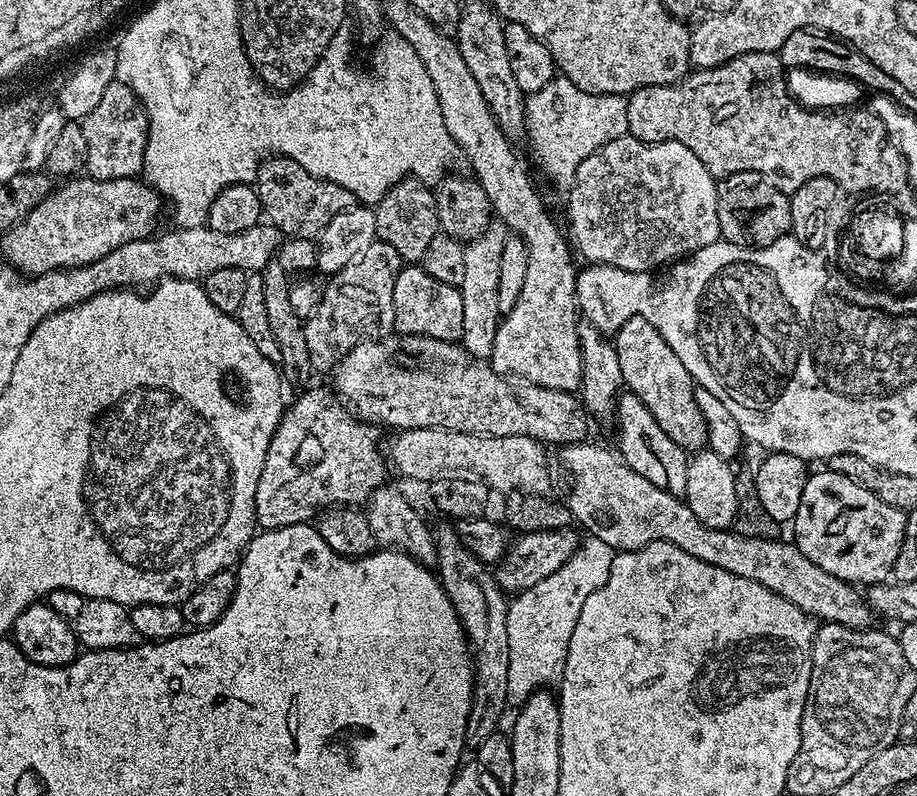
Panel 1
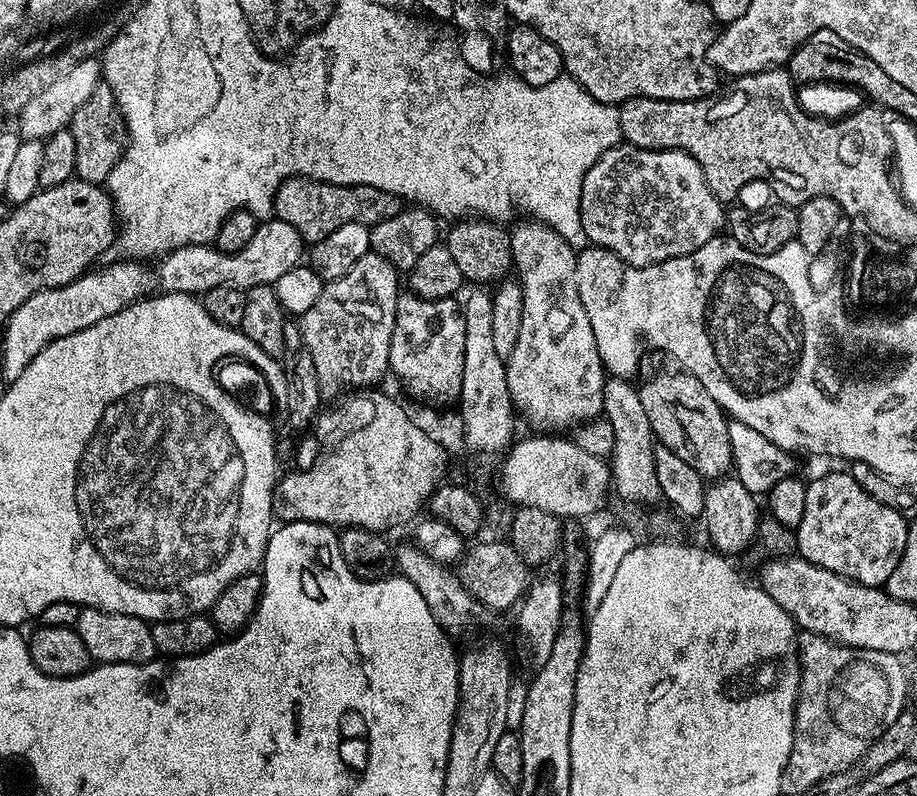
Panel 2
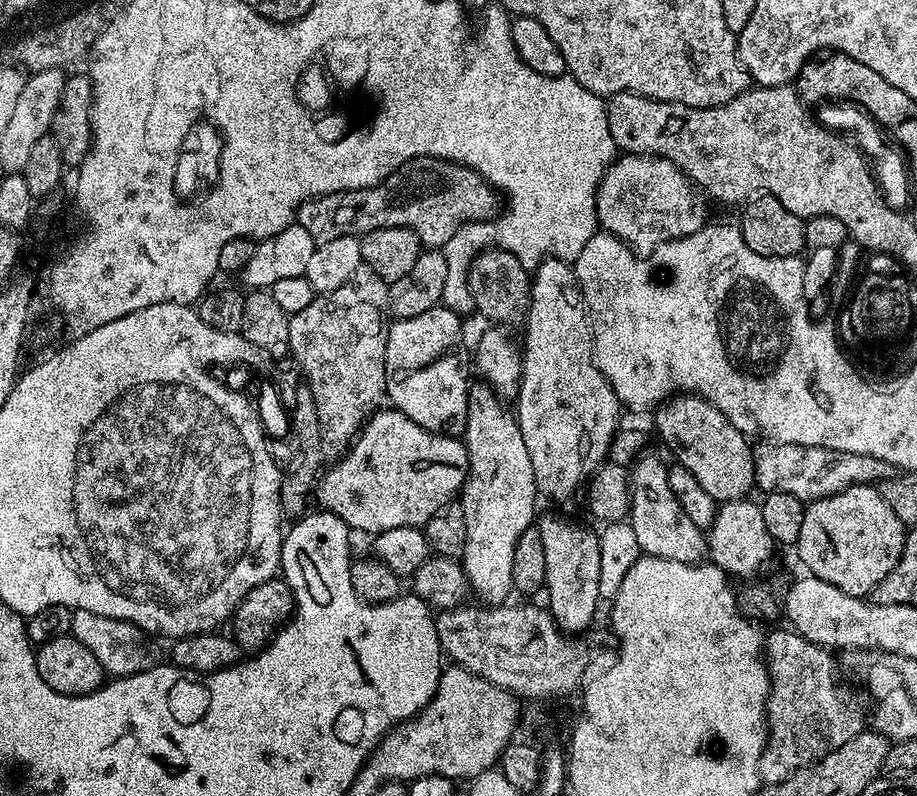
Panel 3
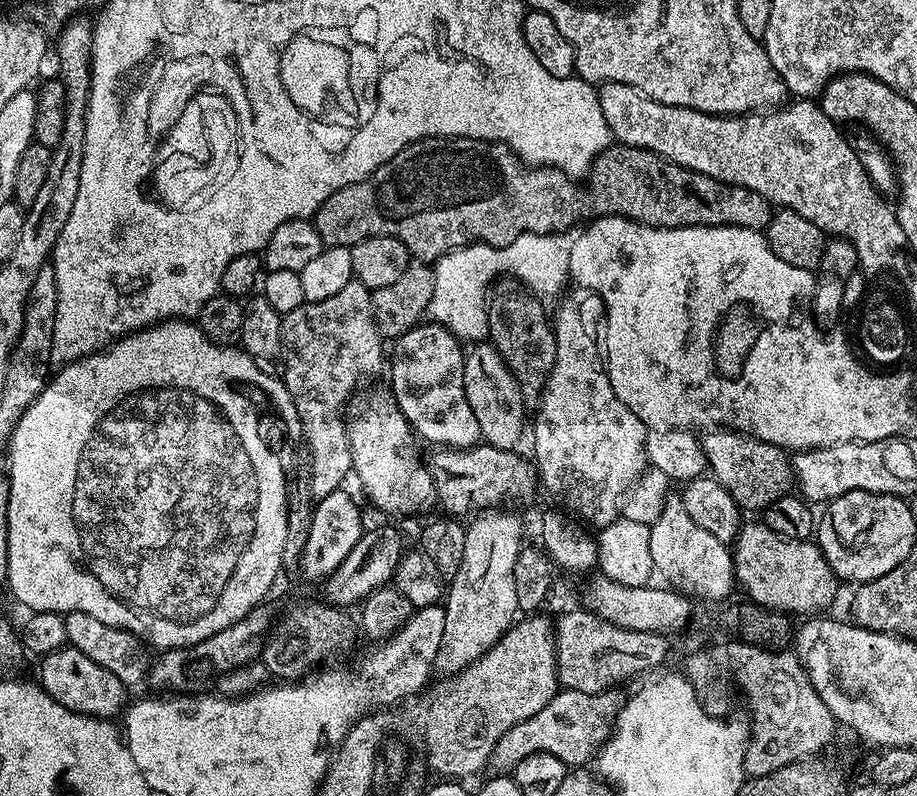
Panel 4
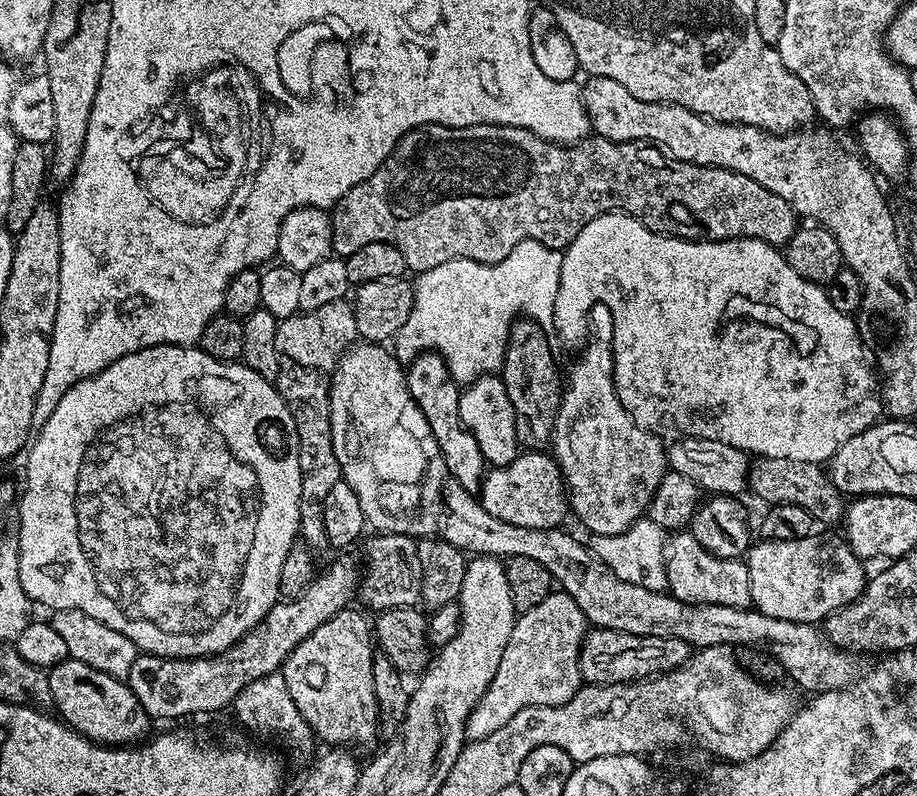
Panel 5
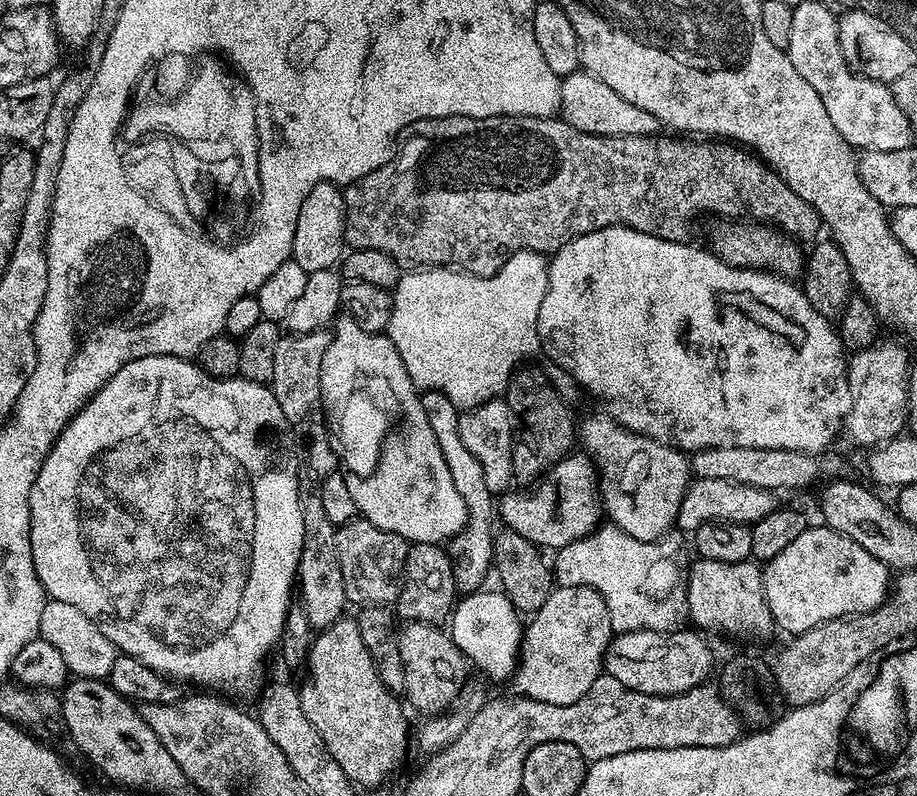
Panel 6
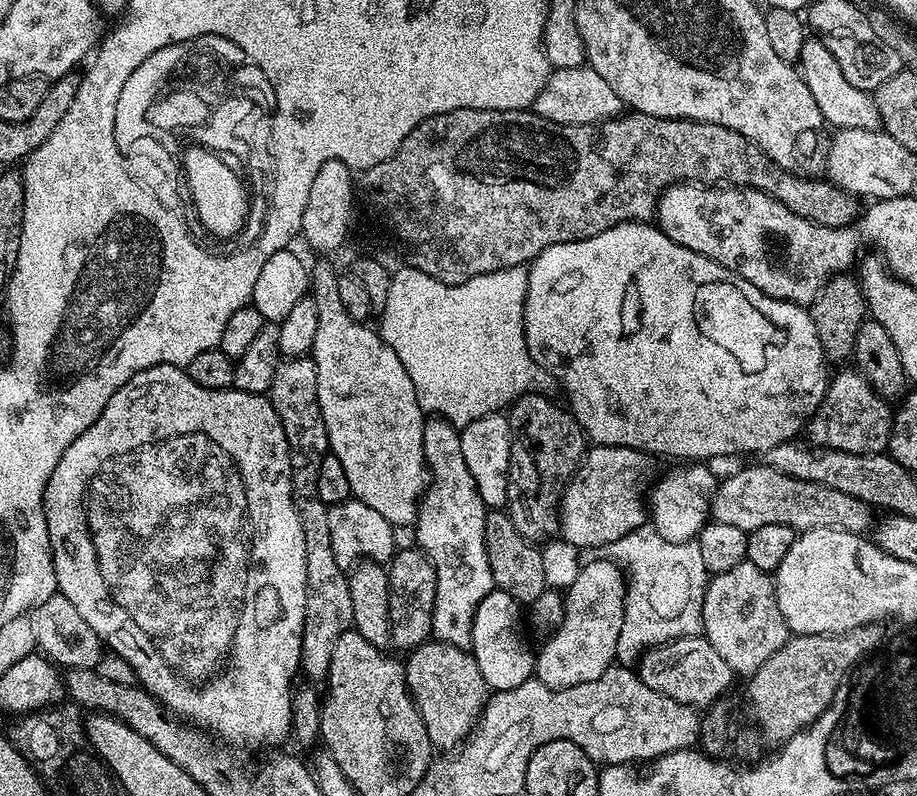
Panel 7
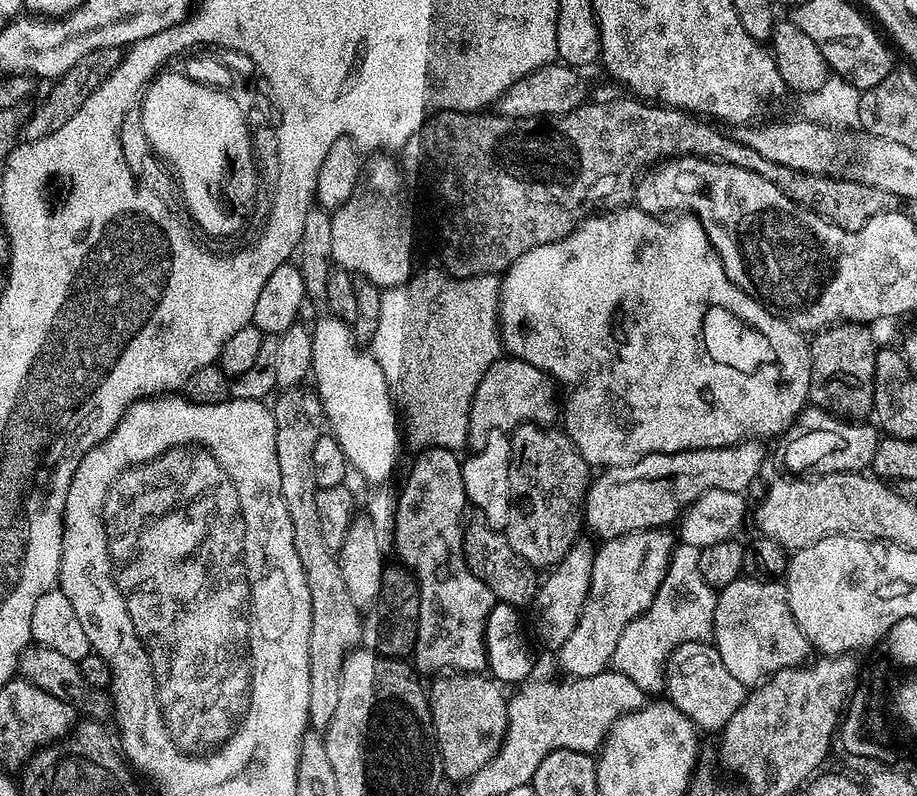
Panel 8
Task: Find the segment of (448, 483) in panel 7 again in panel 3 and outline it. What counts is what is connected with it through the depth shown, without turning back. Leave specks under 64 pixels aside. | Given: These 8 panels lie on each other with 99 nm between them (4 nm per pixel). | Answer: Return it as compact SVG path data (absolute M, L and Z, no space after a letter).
M437 306L430 310L425 310L422 314L414 314L412 318L402 318L401 320L393 319L388 325L388 341L386 342L386 400L391 407L397 412L406 414L406 418L410 418L410 422L418 422L418 426L422 426L431 432L439 432L441 434L460 434L463 433L468 423L468 390L470 387L470 379L468 380L468 368L470 372L470 348L464 345L464 328L460 325L462 320L461 313L451 312L449 308Z

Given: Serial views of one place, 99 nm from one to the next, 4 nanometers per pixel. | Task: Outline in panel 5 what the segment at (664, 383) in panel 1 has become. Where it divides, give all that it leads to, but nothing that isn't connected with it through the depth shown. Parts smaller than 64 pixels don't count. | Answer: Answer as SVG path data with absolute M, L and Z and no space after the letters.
M760 458L751 465L748 472L748 485L750 492L753 492L760 500L765 500L765 505L774 504L797 504L802 506L802 510L806 510L812 515L813 521L824 524L839 525L843 521L846 511L845 497L840 493L832 481L828 479L828 473L821 465L814 462L794 462L790 458Z

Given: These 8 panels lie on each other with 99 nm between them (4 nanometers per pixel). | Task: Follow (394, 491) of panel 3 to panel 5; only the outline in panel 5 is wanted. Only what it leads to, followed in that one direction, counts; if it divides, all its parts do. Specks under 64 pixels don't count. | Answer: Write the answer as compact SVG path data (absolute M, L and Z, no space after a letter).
M524 450L506 466L489 467L484 473L478 499L486 514L494 514L494 518L502 522L534 530L559 528L565 523L564 515L567 517L570 512L564 475L556 465L556 457L544 450Z

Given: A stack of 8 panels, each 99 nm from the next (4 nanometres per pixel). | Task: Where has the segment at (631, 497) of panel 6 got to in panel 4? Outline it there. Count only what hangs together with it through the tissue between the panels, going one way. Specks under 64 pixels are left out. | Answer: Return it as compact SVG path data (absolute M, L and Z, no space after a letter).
M563 304L554 312L556 361L535 409L536 421L530 424L530 456L543 491L565 504L560 506L573 517L599 530L620 516L624 491L645 470L646 429L620 400L579 310Z

